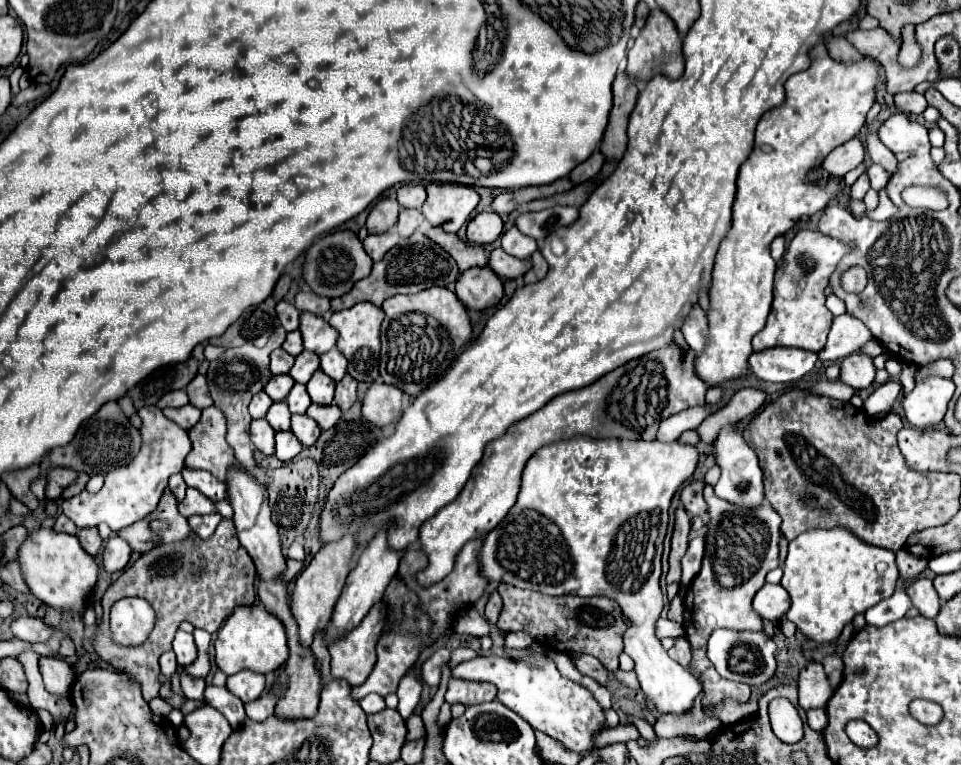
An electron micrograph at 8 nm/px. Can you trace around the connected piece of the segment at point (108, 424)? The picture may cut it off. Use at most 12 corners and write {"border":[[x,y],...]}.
{"border":[[115,401],[79,427],[69,445],[43,459],[97,475],[127,465],[141,447],[139,429]]}

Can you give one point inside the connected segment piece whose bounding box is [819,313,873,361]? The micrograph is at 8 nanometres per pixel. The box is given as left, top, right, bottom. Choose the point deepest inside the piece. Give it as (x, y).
(848, 335)

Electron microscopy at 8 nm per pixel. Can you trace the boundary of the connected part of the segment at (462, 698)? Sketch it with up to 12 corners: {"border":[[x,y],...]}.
{"border":[[449,679],[447,703],[477,705],[493,701],[493,683]]}

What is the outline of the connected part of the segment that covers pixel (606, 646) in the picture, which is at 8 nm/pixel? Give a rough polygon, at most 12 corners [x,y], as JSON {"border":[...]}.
{"border":[[499,585],[497,627],[619,669],[627,621],[607,597]]}

